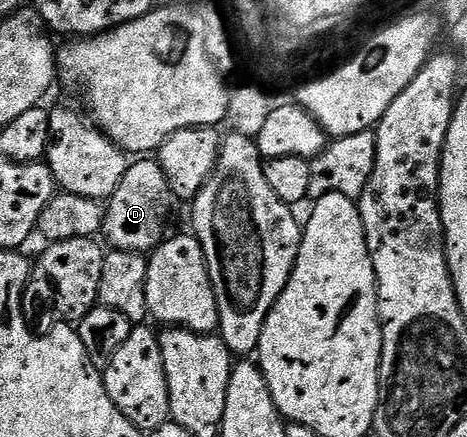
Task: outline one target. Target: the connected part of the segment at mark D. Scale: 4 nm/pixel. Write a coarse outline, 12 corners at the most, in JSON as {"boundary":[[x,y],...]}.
{"boundary":[[132,161],[105,203],[106,245],[146,255],[173,195],[158,161]]}

